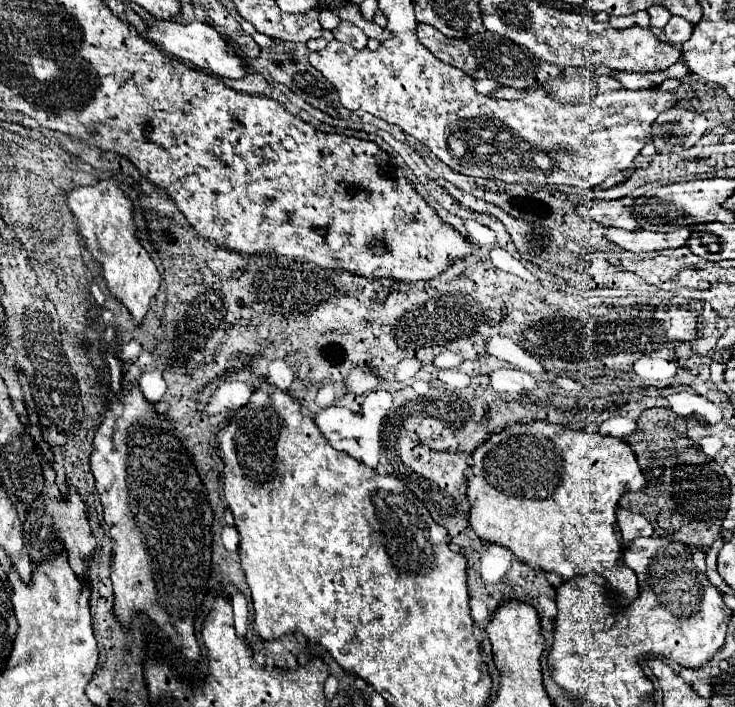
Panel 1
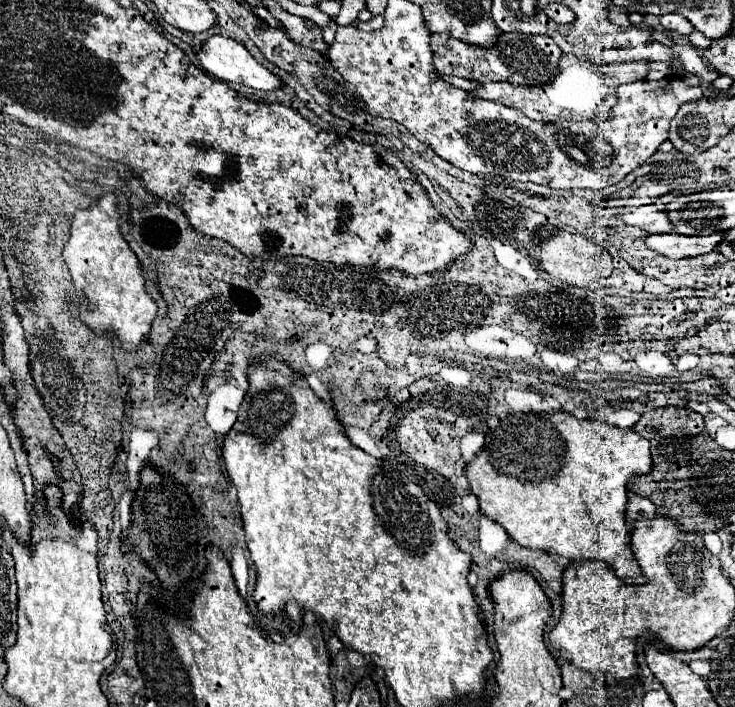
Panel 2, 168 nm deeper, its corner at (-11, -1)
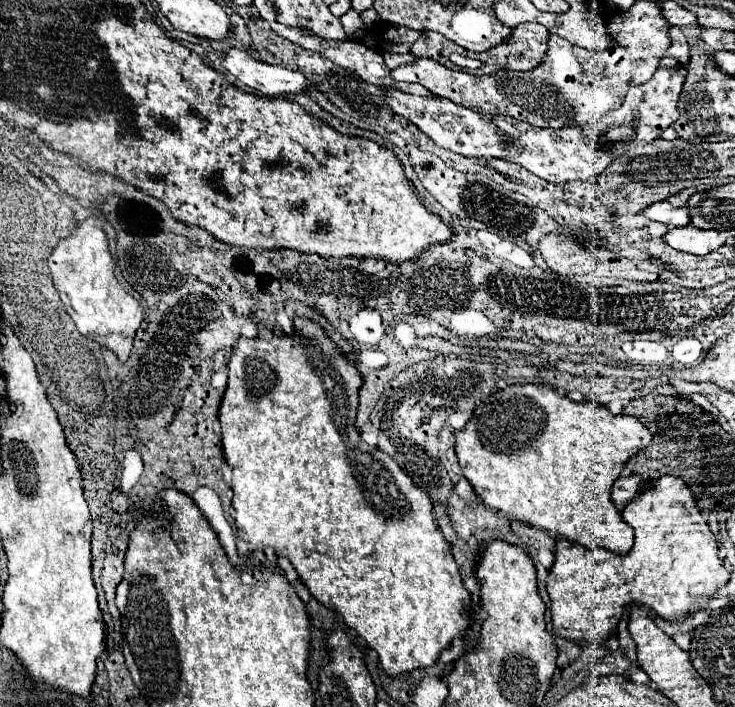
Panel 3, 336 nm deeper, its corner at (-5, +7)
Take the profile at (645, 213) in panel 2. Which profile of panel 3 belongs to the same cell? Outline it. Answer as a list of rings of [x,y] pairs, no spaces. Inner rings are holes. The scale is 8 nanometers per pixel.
[[[659,201],[641,211],[647,219],[665,223],[667,227],[685,227],[689,225],[689,213],[685,207],[671,207],[667,201]]]

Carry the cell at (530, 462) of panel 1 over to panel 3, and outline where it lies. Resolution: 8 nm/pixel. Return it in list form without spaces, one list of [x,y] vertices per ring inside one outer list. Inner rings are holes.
[[[511,385],[503,391],[497,391],[493,395],[487,397],[485,403],[481,403],[475,411],[473,411],[473,419],[467,423],[467,427],[463,431],[455,433],[455,451],[457,451],[457,459],[463,471],[463,477],[473,485],[475,493],[479,495],[479,499],[493,511],[501,511],[505,513],[511,521],[521,521],[527,523],[535,529],[547,531],[553,537],[563,537],[569,541],[577,541],[579,545],[585,547],[605,547],[607,551],[613,551],[617,555],[625,555],[629,553],[631,545],[633,545],[633,529],[623,521],[621,513],[615,509],[613,501],[611,501],[611,487],[615,483],[615,479],[621,475],[625,463],[635,457],[637,453],[641,453],[649,443],[651,443],[651,433],[649,429],[635,417],[627,417],[627,415],[613,415],[605,405],[595,403],[595,401],[583,401],[583,403],[573,403],[567,397],[557,395],[555,389],[547,387],[547,385]]]

